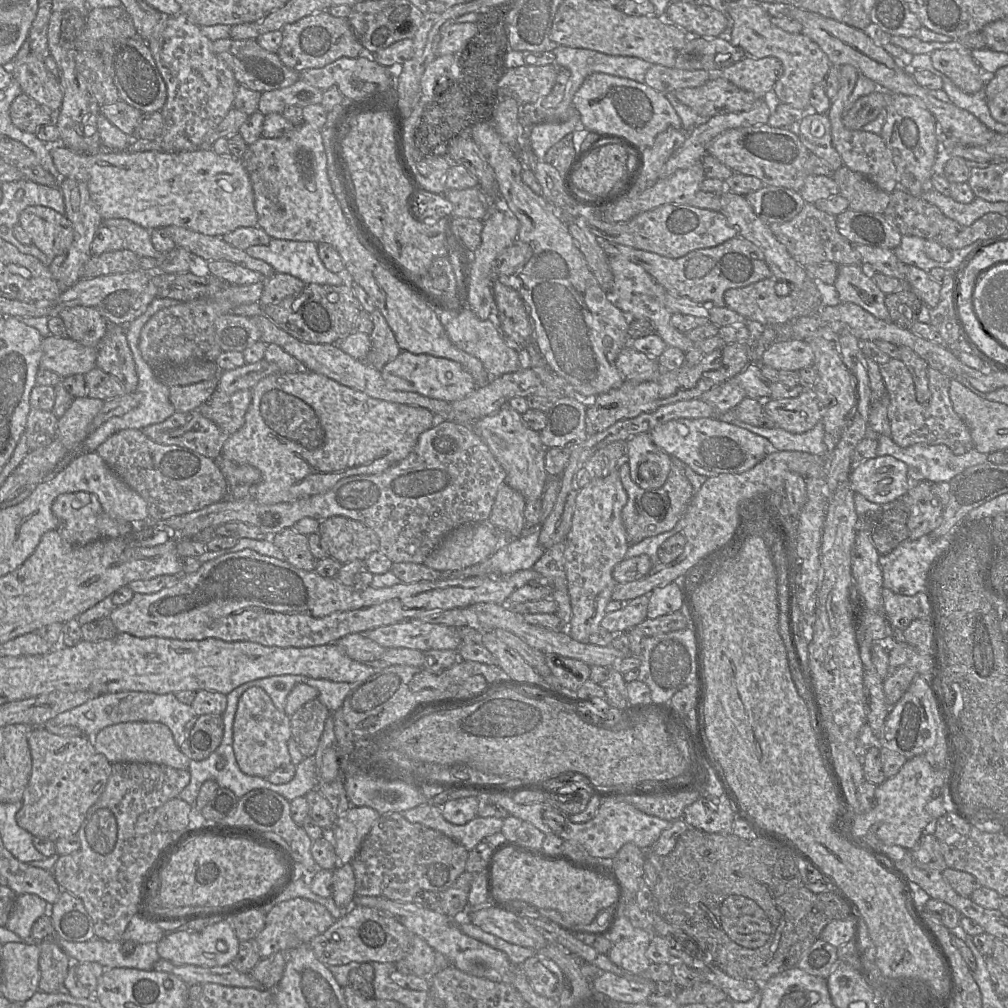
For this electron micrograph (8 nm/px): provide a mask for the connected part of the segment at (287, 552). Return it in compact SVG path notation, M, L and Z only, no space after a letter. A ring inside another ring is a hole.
M285 528L270 539L292 566L305 571L314 571L317 559L309 549L307 536L296 532L293 528Z

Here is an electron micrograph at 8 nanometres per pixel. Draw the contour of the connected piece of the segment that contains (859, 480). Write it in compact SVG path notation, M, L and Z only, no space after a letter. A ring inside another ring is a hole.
M890 455L855 464L849 476L851 488L880 505L891 503L911 489L907 465Z

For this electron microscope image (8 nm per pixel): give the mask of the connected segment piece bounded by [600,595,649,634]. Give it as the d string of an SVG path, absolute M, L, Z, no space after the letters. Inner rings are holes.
M649 595L639 596L625 608L606 613L600 626L612 634L626 633L647 618L648 604Z

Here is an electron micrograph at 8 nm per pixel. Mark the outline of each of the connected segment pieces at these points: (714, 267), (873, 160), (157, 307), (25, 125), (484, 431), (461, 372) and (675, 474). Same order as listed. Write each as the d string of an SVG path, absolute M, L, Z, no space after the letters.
M739 235L718 246L697 249L680 258L667 258L603 238L597 237L597 240L608 256L621 257L640 265L671 295L698 303L712 302L718 307L724 307L724 295L728 289L743 288L772 277L762 251Z
M850 64L840 66L840 86L827 113L831 125L832 145L839 153L843 165L852 171L861 173L879 189L892 193L898 188L897 170L892 154L881 135L864 130L850 130L844 125L844 116L847 113L846 103L856 85L859 74L859 71Z
M155 298L146 311L136 318L134 321L129 323L125 327L125 334L129 346L129 350L135 364L136 373L138 376L138 385L136 392L139 395L139 404L137 407L133 408L126 414L122 416L114 416L103 424L101 424L98 428L96 428L88 437L83 441L80 447L80 453L84 452L94 452L96 448L103 443L108 437L113 435L114 433L125 430L125 429L142 429L152 424L157 424L163 422L167 418L169 418L174 412L172 404L169 400L169 387L161 383L155 376L155 368L151 367L141 356L141 353L138 348L138 343L140 339L140 333L143 326L147 323L147 321L158 311L168 308L170 306L176 305L180 303L180 301L169 299L169 298Z
M23 92L12 101L9 115L16 127L29 133L34 133L39 126L54 122L53 113Z
M506 403L494 414L476 420L470 427L486 443L505 470L505 483L521 493L526 501L541 499L550 477L544 467L545 453L548 448L542 443L539 432L524 423L522 414Z
M401 351L380 372L386 383L395 390L415 392L450 403L465 398L477 388L474 378L461 364L447 358L429 354L413 354L408 351Z
M621 462L619 475L628 495L628 500L622 509L621 517L629 545L637 544L645 538L653 537L673 529L684 515L693 497L690 481L683 470L675 465L672 465L666 482L659 488L643 489L634 483L630 476L628 462Z

